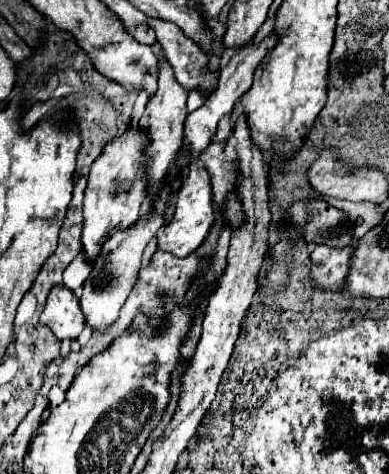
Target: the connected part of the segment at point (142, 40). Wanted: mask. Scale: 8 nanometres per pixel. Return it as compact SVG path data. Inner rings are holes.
M137 26L137 30L133 30L133 36L139 44L147 44L147 46L155 44L155 34L153 30L147 30L147 26Z

